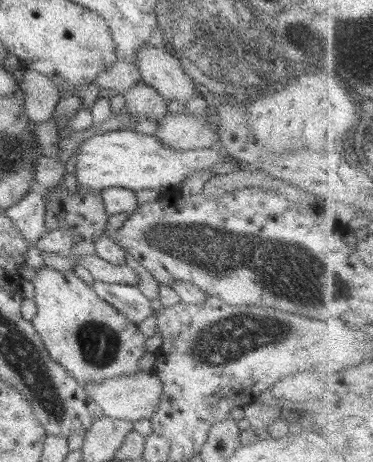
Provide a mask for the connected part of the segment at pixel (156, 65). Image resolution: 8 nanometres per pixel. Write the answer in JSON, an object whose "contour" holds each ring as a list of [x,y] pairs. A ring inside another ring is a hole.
{"contour":[[[142,45],[133,54],[133,59],[141,80],[163,99],[184,104],[194,98],[194,80],[182,70],[179,60],[164,48]]]}

